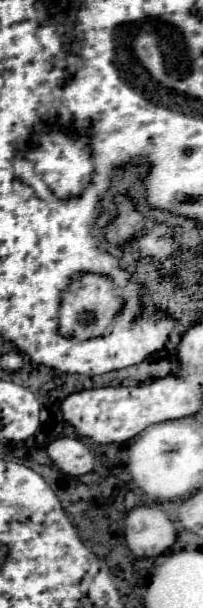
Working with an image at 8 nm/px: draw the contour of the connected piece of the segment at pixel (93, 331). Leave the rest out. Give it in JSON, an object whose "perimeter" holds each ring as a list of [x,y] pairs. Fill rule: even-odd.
{"perimeter":[[[82,275],[80,279],[72,281],[70,287],[62,293],[62,307],[60,307],[60,331],[68,337],[78,341],[100,337],[108,331],[112,319],[120,311],[120,297],[116,287],[110,279],[100,275]]]}

